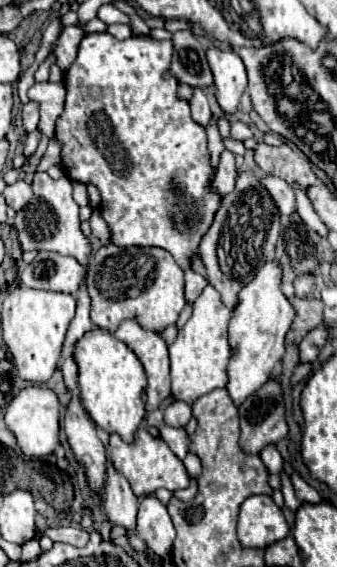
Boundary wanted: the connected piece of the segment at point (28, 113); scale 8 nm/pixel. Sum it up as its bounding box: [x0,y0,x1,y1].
[22,101,40,133]

